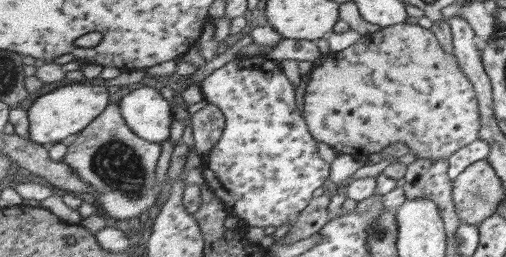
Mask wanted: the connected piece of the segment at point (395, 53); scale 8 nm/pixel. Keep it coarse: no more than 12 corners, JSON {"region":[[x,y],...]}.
{"region":[[396,24],[311,68],[314,140],[449,160],[477,89],[431,28]]}

